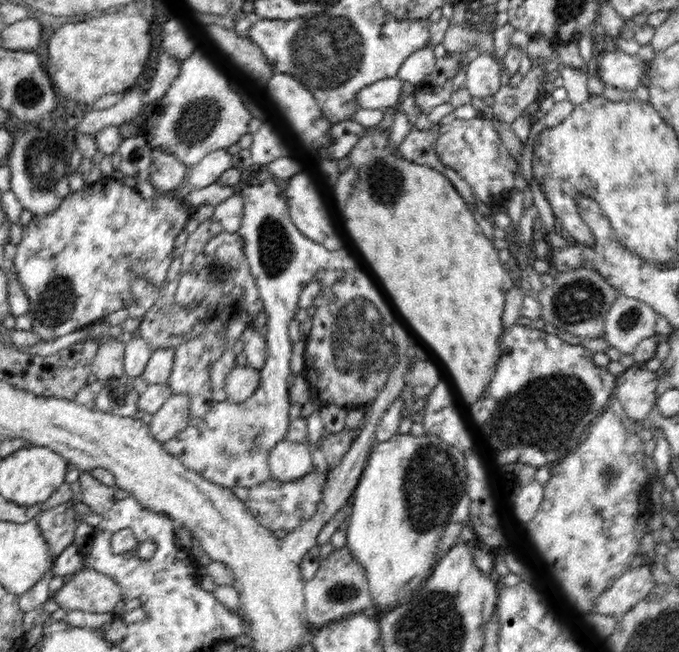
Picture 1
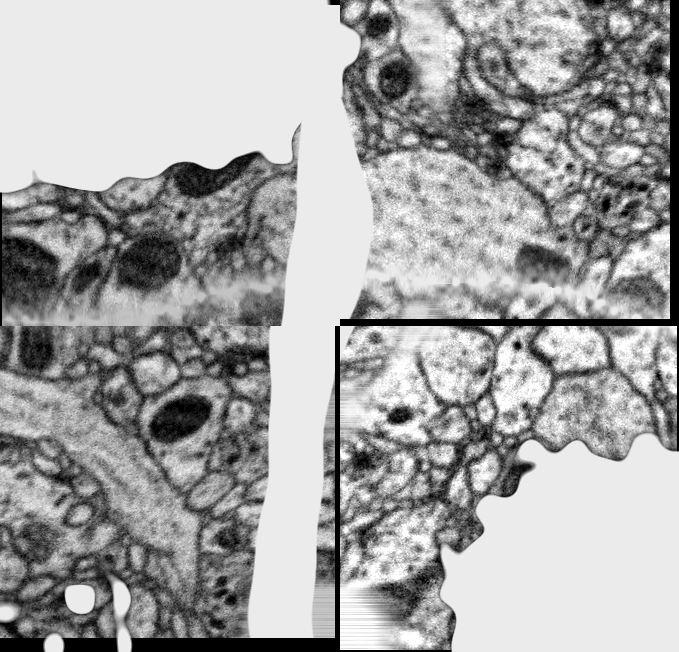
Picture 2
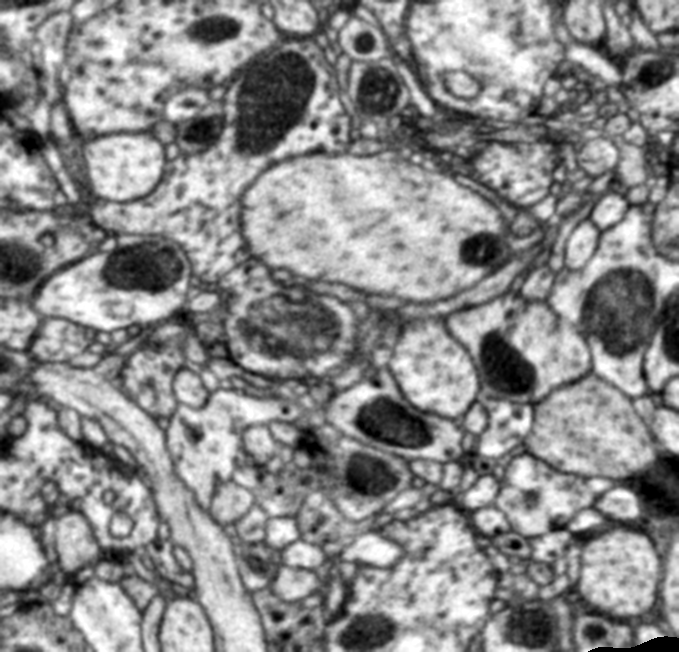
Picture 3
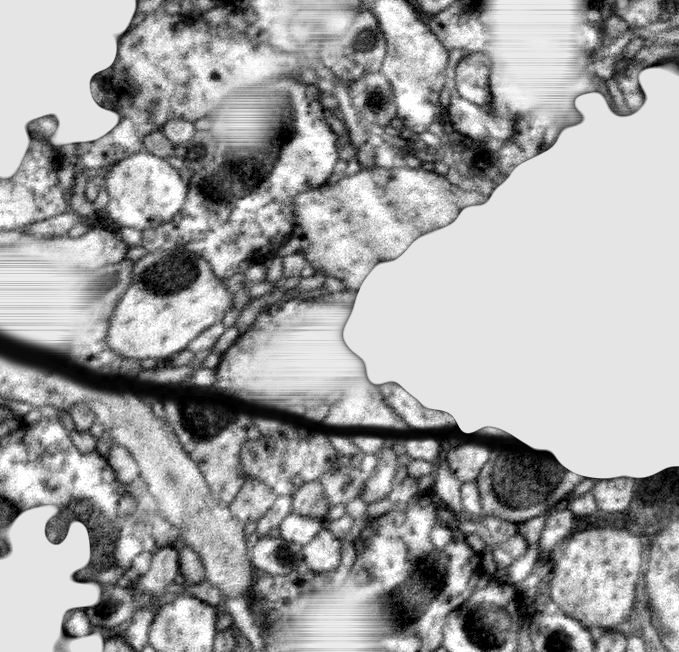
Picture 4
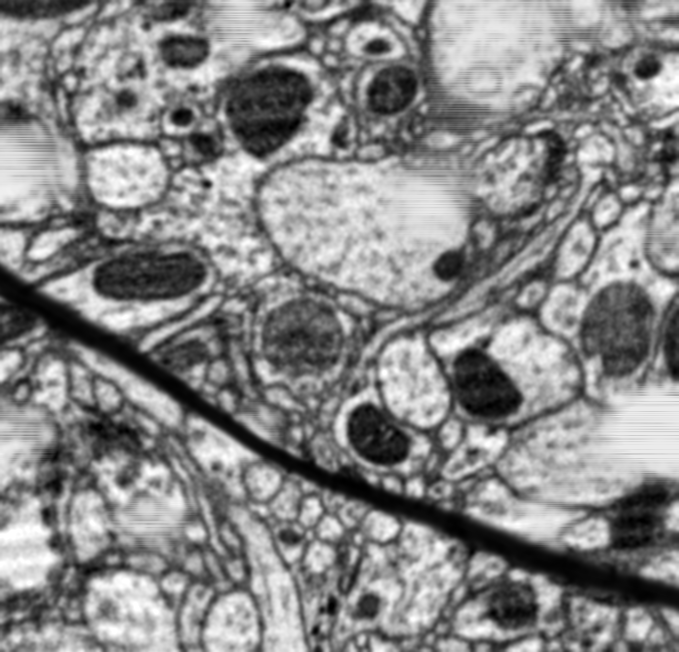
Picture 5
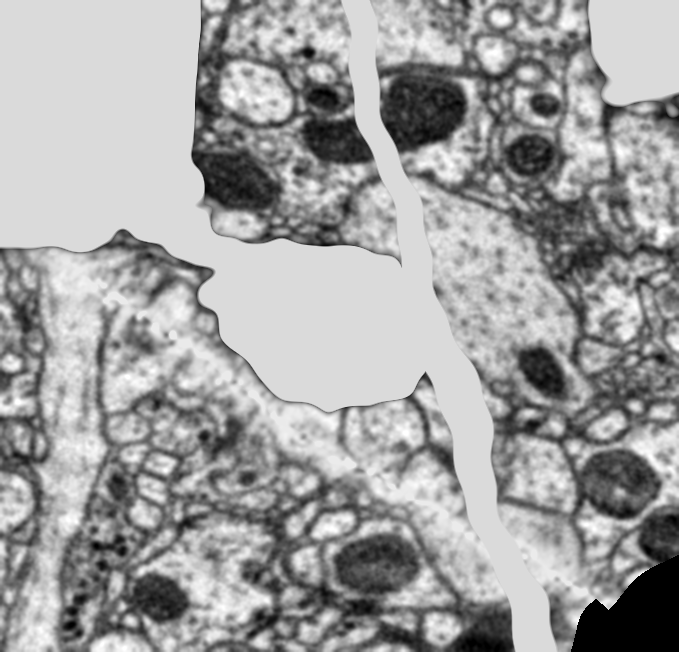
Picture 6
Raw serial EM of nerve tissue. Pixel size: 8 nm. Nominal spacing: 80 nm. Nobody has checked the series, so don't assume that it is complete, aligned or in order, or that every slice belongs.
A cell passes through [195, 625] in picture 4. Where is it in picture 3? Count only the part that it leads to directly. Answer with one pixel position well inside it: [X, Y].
[186, 634]

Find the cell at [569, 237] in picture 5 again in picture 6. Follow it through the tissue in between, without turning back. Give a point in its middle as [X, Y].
[614, 421]

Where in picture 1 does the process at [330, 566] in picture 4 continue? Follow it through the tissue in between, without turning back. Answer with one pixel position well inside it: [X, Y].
[107, 364]

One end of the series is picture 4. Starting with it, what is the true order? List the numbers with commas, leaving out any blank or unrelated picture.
4, 2, 6, 1, 3, 5

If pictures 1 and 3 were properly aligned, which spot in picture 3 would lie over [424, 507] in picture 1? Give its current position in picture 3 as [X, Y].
[131, 272]

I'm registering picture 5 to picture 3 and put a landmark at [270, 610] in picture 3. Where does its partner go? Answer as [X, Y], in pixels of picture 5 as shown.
[305, 584]

